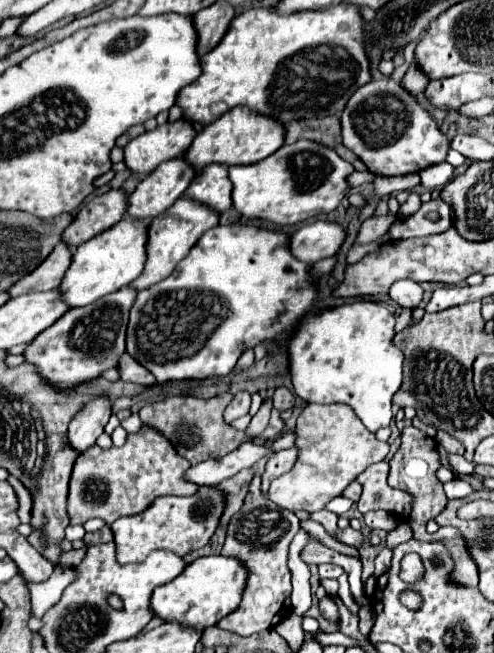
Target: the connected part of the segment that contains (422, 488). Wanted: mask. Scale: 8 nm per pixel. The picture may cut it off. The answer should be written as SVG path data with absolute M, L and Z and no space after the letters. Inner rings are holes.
M405 426L401 432L401 446L395 452L395 456L389 460L391 472L389 472L389 486L411 492L413 497L413 510L409 516L409 524L413 528L413 536L417 540L431 542L431 534L427 534L426 526L429 520L434 519L446 506L448 498L445 495L443 484L437 480L435 472L441 466L437 444L433 438L429 438L425 432L417 430L415 426Z

